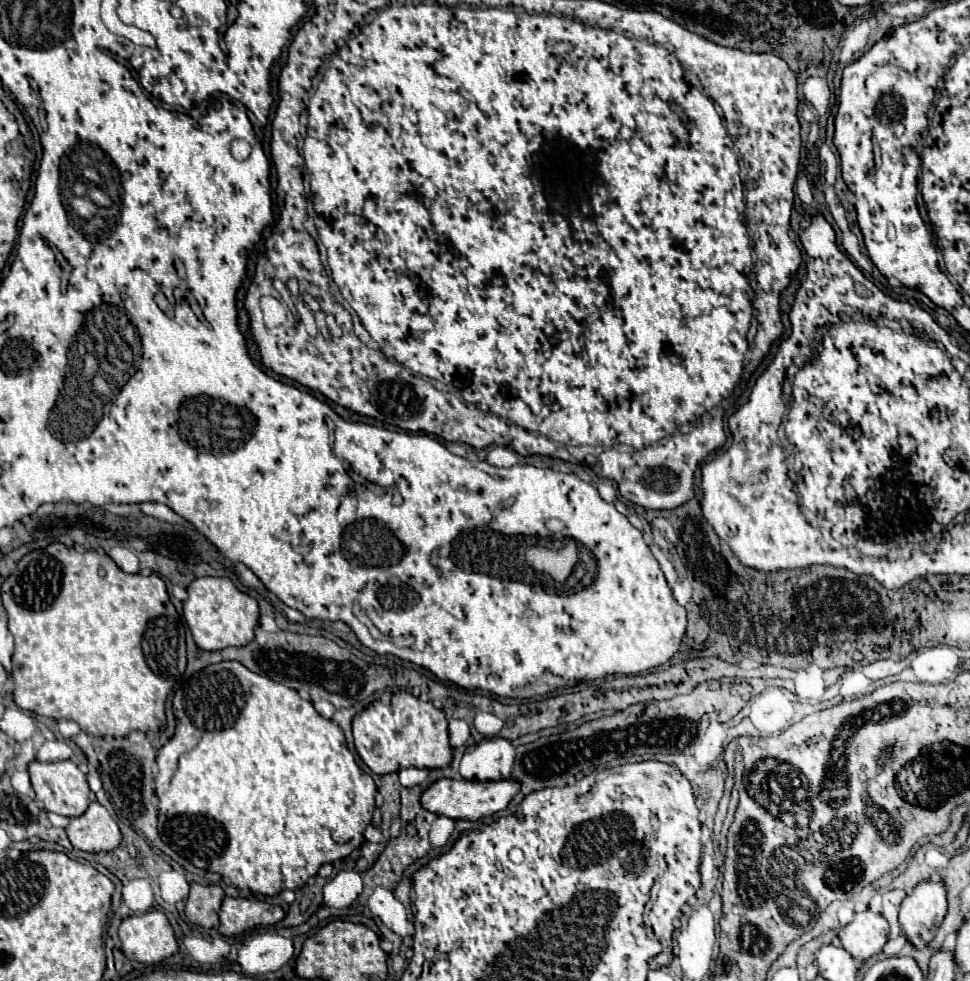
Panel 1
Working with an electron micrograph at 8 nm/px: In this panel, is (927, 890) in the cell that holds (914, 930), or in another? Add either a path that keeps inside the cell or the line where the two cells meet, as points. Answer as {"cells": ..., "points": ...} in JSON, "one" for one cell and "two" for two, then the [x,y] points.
{"cells":"one","points":[[923,910]]}

